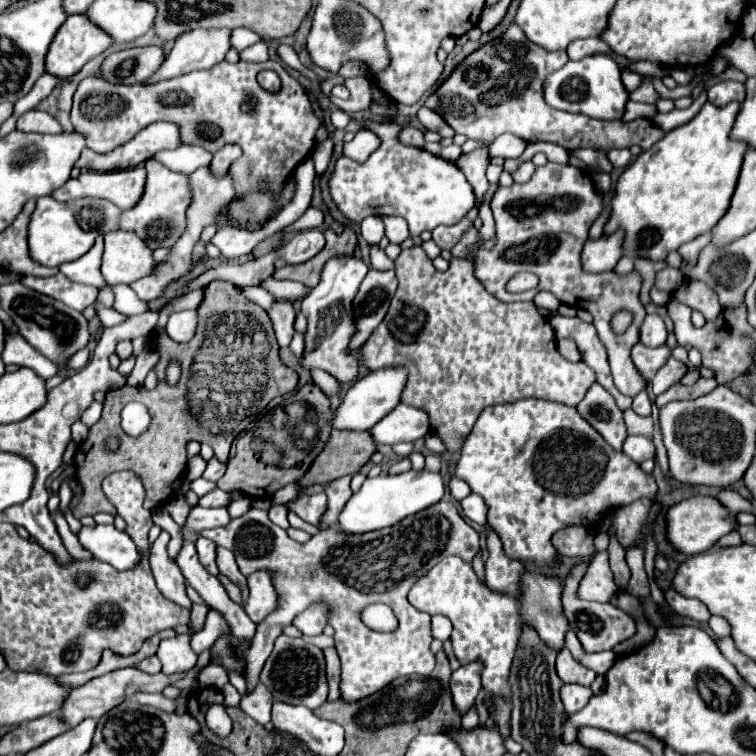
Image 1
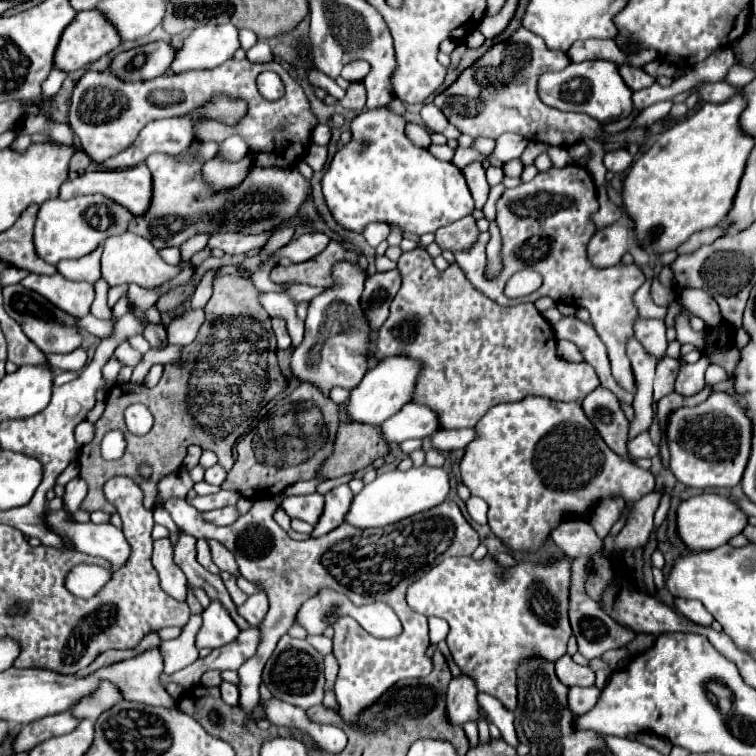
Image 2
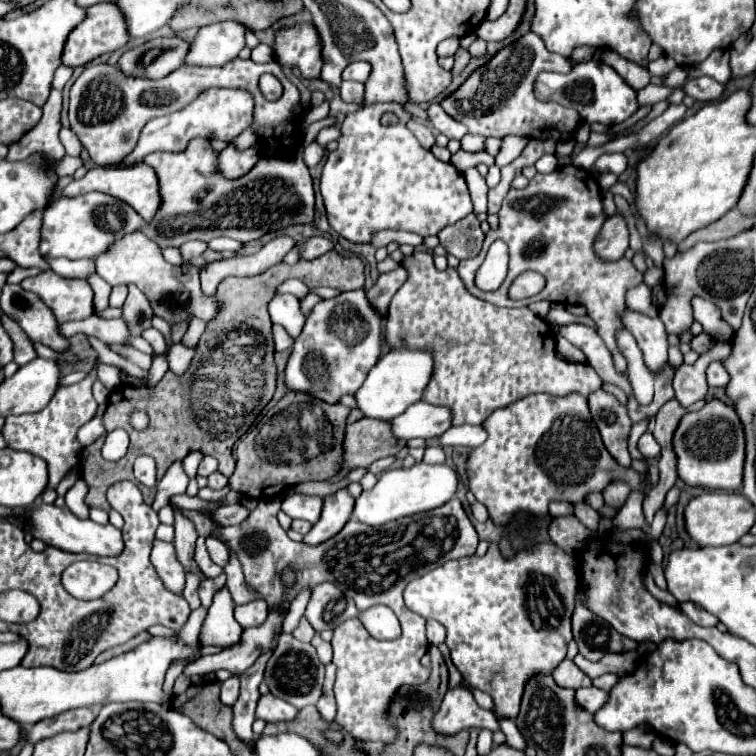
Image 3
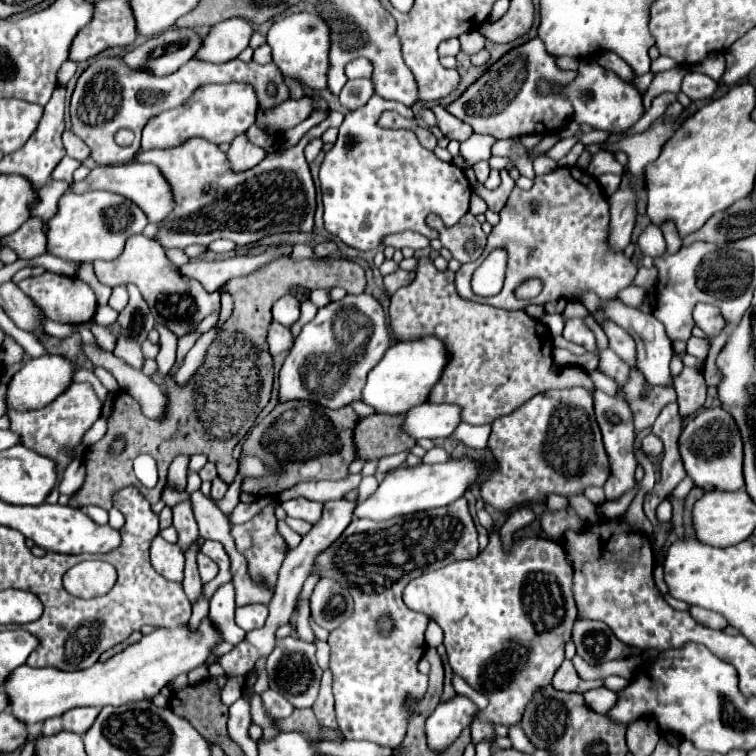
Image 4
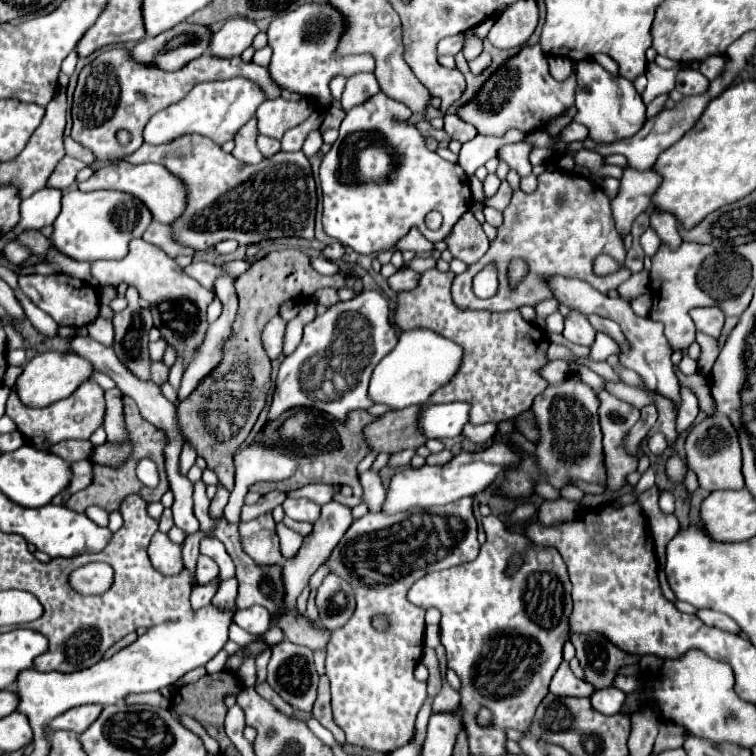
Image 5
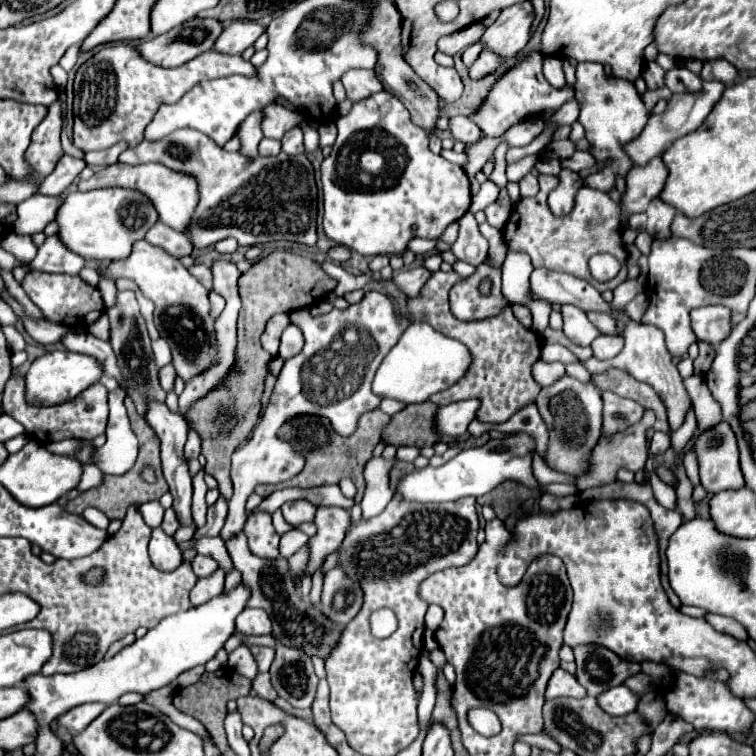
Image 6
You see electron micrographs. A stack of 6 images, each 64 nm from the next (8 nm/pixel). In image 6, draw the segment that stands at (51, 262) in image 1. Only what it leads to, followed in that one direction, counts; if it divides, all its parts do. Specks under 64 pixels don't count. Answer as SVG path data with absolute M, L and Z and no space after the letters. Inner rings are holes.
M104 188L90 192L70 192L56 216L58 238L64 246L86 260L122 260L130 256L130 248L136 240L158 222L156 210L150 200L134 190Z

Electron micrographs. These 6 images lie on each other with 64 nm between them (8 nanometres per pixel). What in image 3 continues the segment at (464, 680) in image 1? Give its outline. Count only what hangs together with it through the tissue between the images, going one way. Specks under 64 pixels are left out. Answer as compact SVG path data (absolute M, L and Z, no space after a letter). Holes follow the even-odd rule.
M458 684L448 690L448 694L442 700L442 706L436 714L436 720L432 720L432 726L440 734L456 734L462 728L488 728L498 730L496 716L492 712L482 710L470 688L464 684Z

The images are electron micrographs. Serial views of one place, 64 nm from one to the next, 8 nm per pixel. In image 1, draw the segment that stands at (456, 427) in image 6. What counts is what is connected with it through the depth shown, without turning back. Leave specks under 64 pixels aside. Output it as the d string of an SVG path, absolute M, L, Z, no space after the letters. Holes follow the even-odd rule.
M398 404L388 416L376 422L368 432L376 446L392 446L398 442L414 442L424 438L430 430L428 414L420 408Z

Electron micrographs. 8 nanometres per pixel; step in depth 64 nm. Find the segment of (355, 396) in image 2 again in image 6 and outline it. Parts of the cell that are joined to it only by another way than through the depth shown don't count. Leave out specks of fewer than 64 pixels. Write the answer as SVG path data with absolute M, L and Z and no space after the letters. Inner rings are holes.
M410 324L398 344L382 360L372 382L372 392L380 398L392 398L404 404L426 402L432 394L450 388L456 380L460 380L460 376L468 370L468 364L470 352L462 342L446 338L430 324Z

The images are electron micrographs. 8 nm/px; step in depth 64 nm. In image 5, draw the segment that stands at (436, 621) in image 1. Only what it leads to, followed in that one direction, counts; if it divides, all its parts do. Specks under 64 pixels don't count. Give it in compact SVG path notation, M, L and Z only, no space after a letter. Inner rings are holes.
M436 624L426 626L426 634L424 634L424 644L430 648L436 648L440 644L440 628Z

